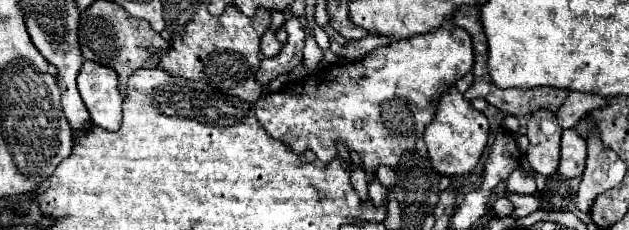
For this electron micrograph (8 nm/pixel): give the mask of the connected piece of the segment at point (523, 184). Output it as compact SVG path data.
M518 168L518 170L514 170L508 176L506 190L510 190L510 192L522 192L522 194L534 194L536 192L536 180L524 168Z

